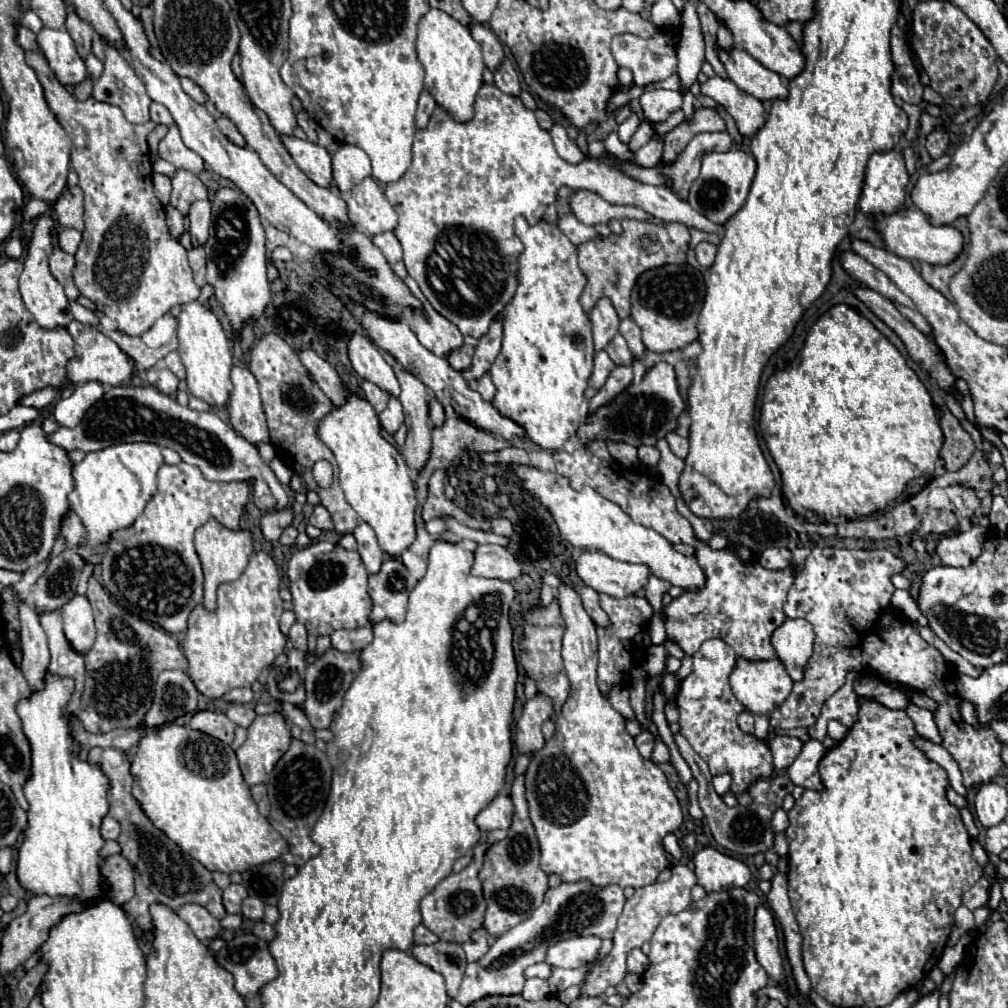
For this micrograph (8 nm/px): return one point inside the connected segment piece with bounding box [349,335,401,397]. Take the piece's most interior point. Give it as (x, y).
(369, 365)

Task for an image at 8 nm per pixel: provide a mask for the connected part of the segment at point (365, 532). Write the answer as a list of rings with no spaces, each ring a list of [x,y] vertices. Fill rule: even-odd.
[[[361,523],[361,525],[353,531],[353,535],[355,535],[357,543],[359,543],[357,551],[359,551],[359,555],[361,555],[363,563],[365,563],[365,569],[367,569],[371,575],[379,573],[385,553],[381,551],[381,547],[379,547],[379,543],[377,543],[375,531],[371,531],[371,527],[369,527],[367,523]]]

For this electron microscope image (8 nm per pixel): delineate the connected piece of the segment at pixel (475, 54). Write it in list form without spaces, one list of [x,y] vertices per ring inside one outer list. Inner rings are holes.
[[[431,9],[419,23],[417,57],[425,71],[425,89],[433,95],[435,103],[457,123],[471,121],[477,91],[483,87],[485,63],[481,59],[481,47],[471,37],[469,29],[451,19],[445,11]]]

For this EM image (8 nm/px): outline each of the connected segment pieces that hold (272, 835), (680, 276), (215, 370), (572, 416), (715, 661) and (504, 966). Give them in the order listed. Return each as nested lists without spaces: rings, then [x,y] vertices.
[[[175,723],[161,725],[141,737],[139,751],[131,763],[131,773],[135,777],[133,795],[153,825],[209,871],[245,873],[251,867],[271,863],[289,851],[287,841],[269,825],[267,817],[259,815],[249,787],[243,781],[235,751],[215,737]]]
[[[667,265],[645,271],[631,295],[631,319],[641,327],[643,343],[649,351],[665,353],[683,349],[697,339],[697,319],[703,307],[703,273],[691,265]]]
[[[199,301],[181,305],[179,313],[179,353],[181,361],[187,369],[187,393],[193,397],[213,405],[213,407],[225,407],[229,401],[229,395],[233,391],[229,373],[231,373],[231,351],[229,351],[229,339],[219,323],[219,319],[211,313],[207,305],[201,305]]]
[[[523,217],[515,219],[515,233],[523,241],[525,249],[519,255],[519,287],[511,303],[501,313],[503,319],[503,347],[497,355],[489,375],[497,389],[493,407],[507,419],[525,429],[525,437],[547,449],[561,449],[565,441],[575,437],[581,425],[581,403],[585,401],[585,389],[589,387],[589,375],[593,371],[593,337],[589,315],[579,305],[579,295],[585,287],[585,275],[577,265],[577,247],[559,231],[557,223],[549,225],[539,221],[535,227],[527,225]]]
[[[709,639],[693,655],[693,673],[683,679],[677,691],[681,735],[691,743],[695,753],[709,765],[711,775],[731,773],[731,791],[737,795],[757,779],[773,775],[773,759],[769,747],[747,735],[737,725],[737,715],[745,709],[733,695],[729,675],[737,665],[737,655],[721,639]]]
[[[561,883],[553,887],[545,895],[545,903],[535,909],[535,913],[515,925],[511,931],[501,935],[493,947],[483,955],[483,959],[469,963],[465,969],[465,977],[457,995],[461,1005],[475,1003],[483,997],[493,995],[519,995],[523,991],[525,975],[523,971],[529,965],[541,963],[545,959],[545,951],[551,943],[561,939],[571,939],[577,935],[597,935],[601,939],[611,939],[617,927],[617,919],[623,911],[625,895],[621,887],[591,887],[591,883]]]

